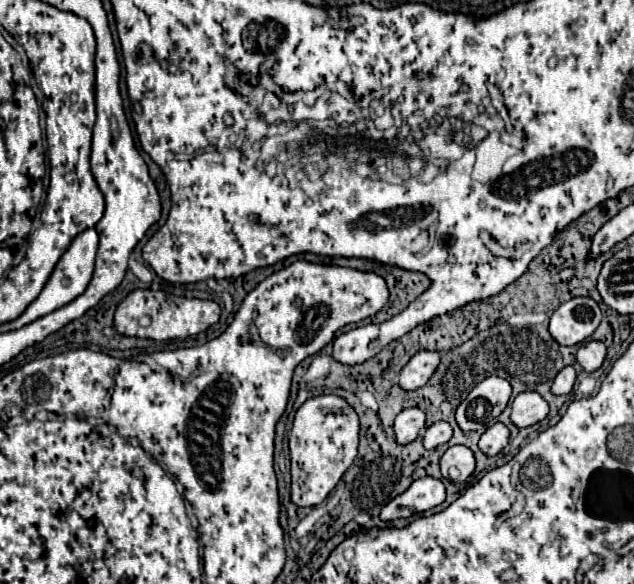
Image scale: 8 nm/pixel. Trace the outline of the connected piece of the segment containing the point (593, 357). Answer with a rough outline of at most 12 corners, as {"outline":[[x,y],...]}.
{"outline":[[586,341],[576,351],[584,371],[600,369],[606,357],[602,341]]}

